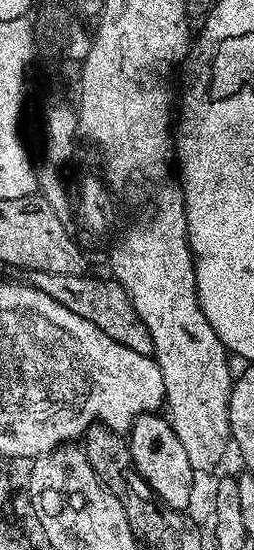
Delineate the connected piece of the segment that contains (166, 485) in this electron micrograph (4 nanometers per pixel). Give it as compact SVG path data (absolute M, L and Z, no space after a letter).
M162 413L142 414L140 418L135 419L129 431L129 445L135 470L149 484L151 491L155 493L156 498L174 510L186 511L187 505L191 502L191 493L195 490L195 478L197 471L189 464L189 456L185 452L185 447L181 445L181 440L177 440L177 432L173 432L171 423L167 421Z

